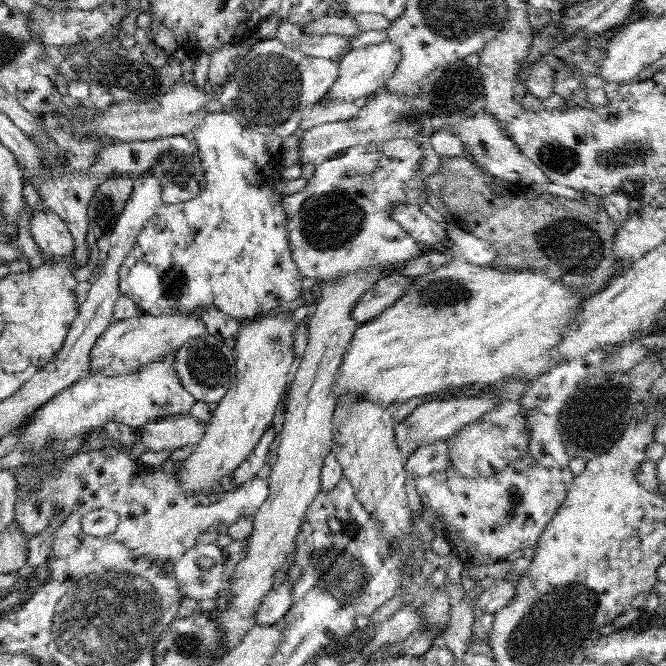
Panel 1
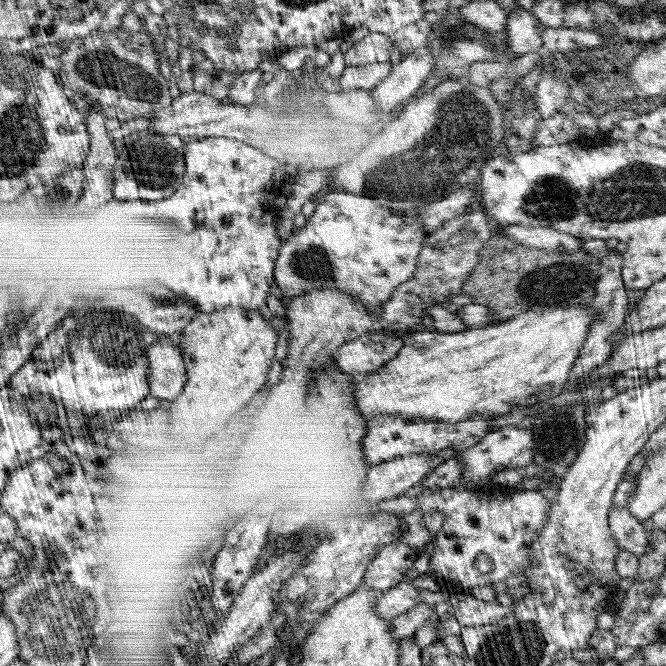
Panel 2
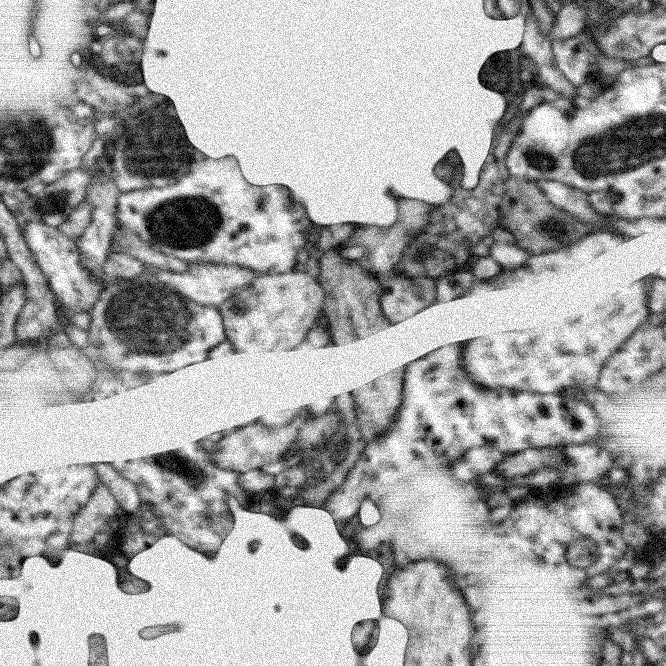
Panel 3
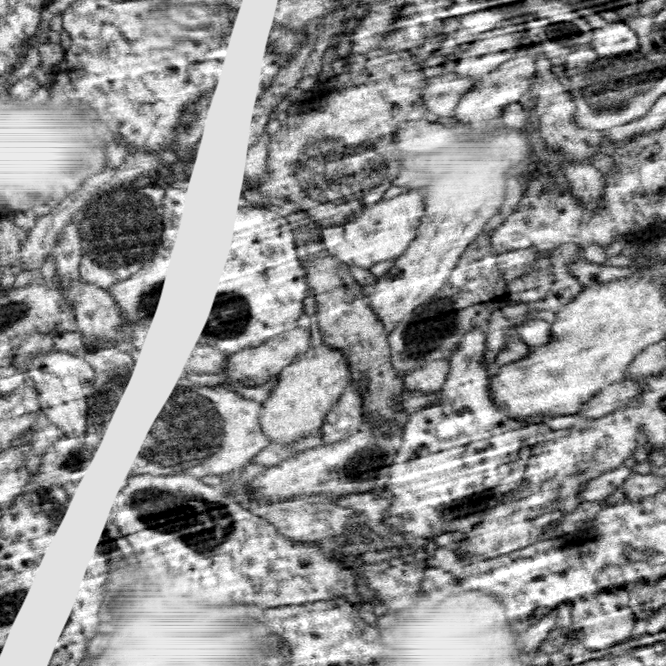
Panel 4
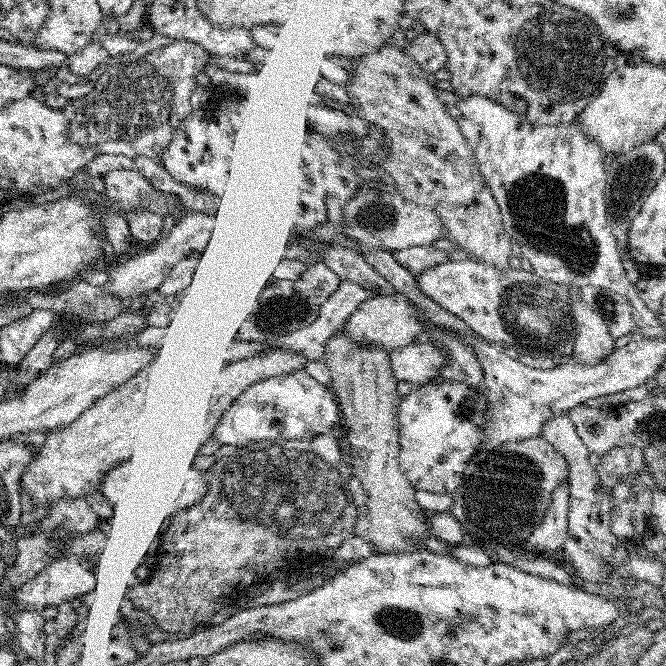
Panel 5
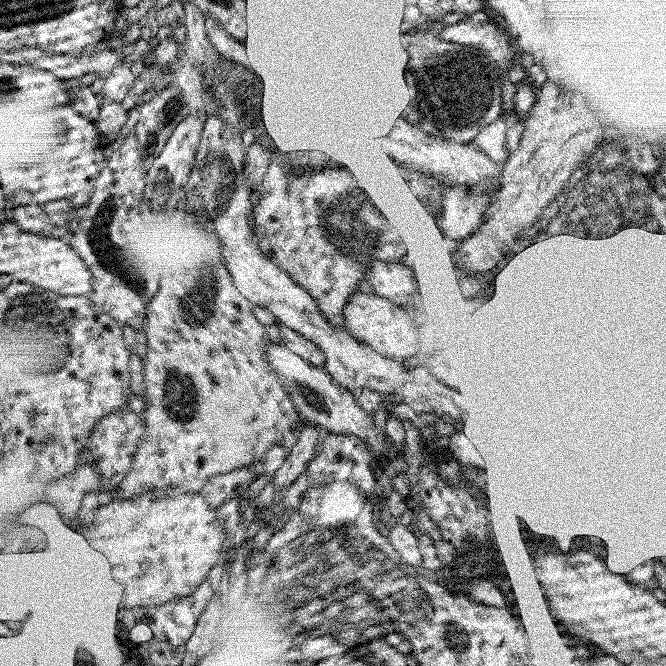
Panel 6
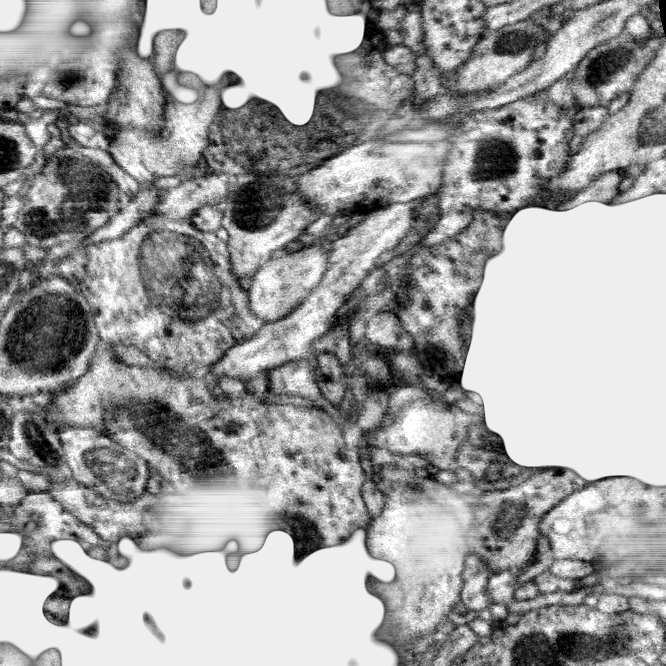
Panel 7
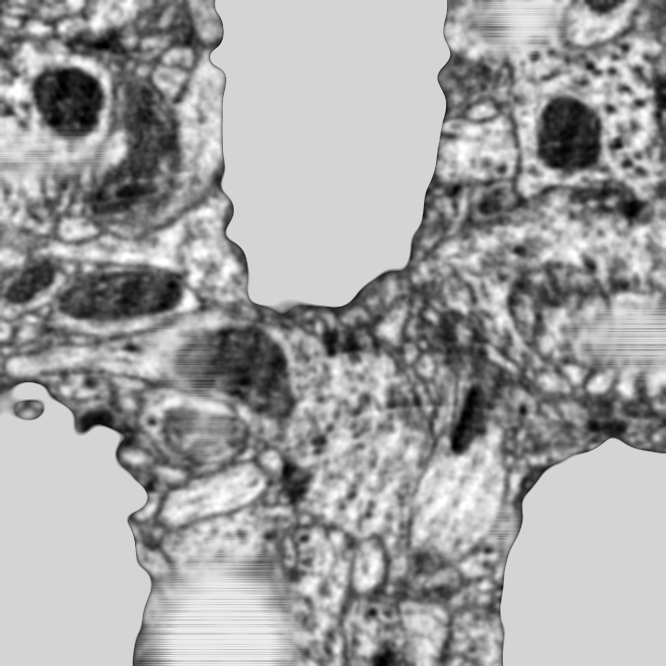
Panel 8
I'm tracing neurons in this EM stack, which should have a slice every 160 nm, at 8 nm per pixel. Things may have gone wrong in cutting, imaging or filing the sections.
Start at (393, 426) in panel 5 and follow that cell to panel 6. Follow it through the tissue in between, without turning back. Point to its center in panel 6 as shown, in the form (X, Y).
(561, 130)

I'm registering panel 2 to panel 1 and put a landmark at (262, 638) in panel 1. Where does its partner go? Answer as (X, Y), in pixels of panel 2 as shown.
(197, 654)

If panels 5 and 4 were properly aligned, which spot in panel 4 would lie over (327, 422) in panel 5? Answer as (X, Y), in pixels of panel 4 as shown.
(348, 236)

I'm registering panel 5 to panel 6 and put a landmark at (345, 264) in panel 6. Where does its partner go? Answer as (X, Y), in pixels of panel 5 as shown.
(424, 354)

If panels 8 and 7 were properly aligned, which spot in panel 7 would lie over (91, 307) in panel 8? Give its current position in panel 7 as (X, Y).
(33, 344)

